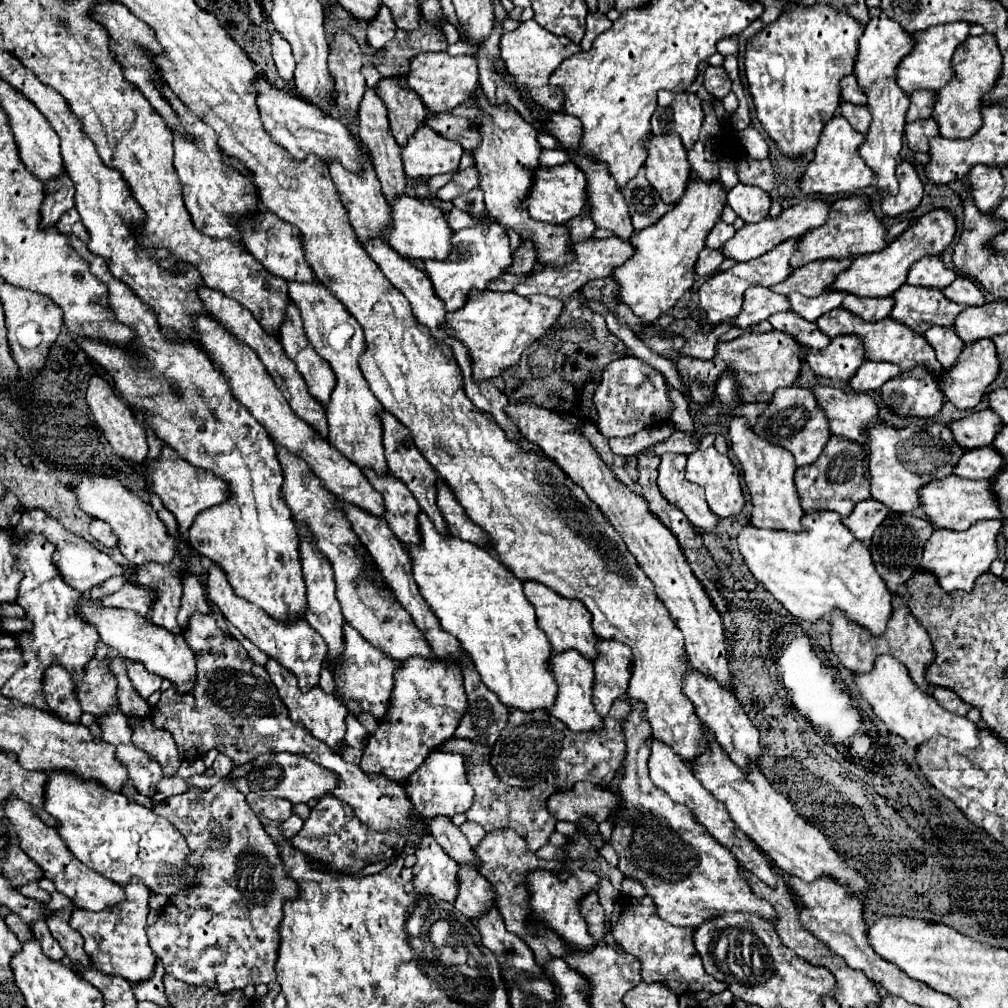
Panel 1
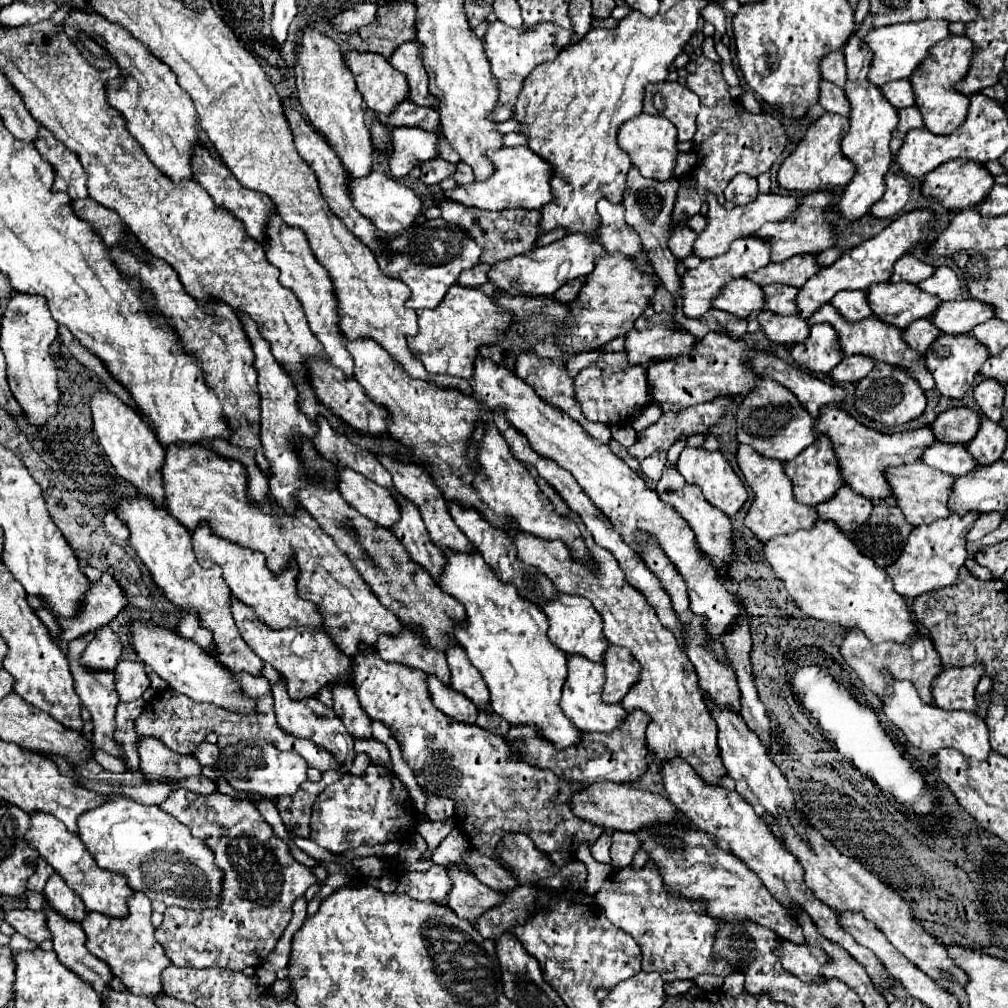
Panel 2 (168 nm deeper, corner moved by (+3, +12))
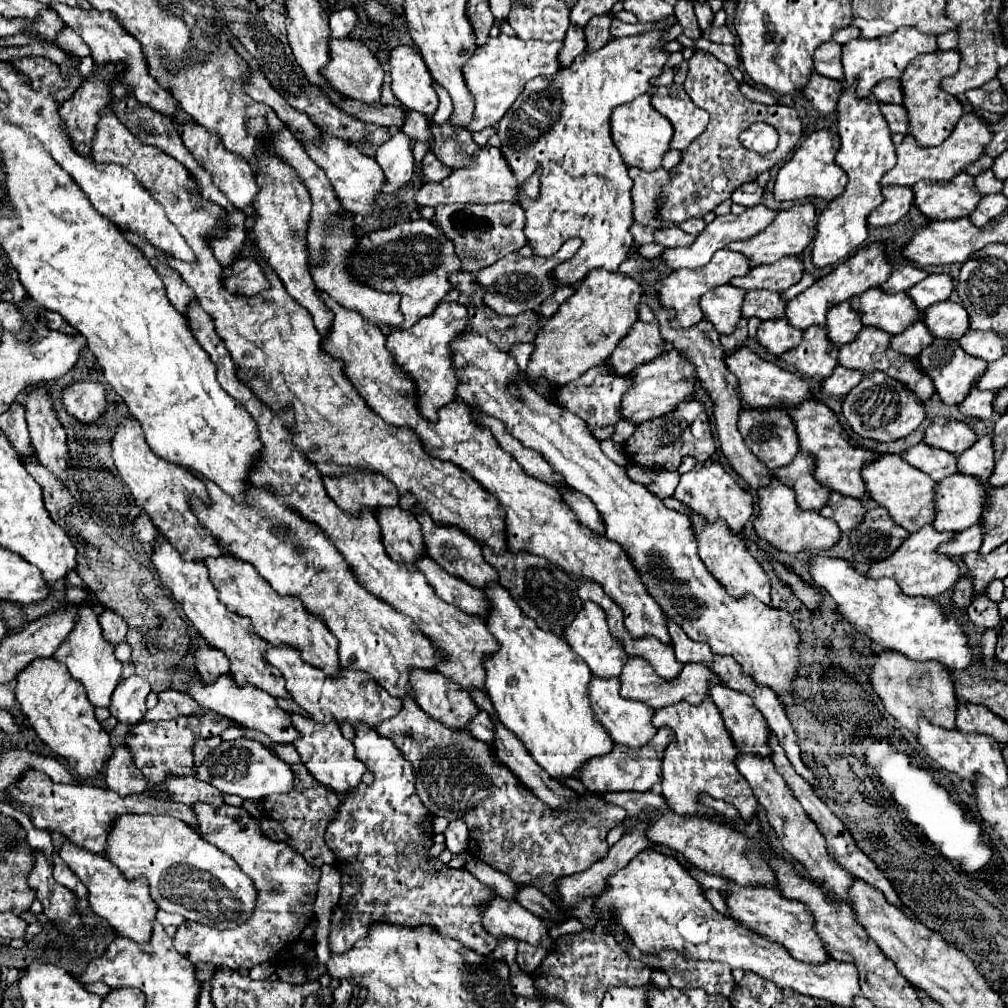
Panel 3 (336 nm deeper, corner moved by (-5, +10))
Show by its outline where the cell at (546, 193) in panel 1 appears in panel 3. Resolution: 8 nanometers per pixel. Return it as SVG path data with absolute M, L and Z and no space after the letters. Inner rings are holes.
M485 146L477 152L475 164L469 168L459 168L453 170L449 178L441 180L441 182L425 182L421 186L421 190L415 196L415 202L419 206L437 206L437 204L495 204L495 202L519 202L519 196L525 194L527 198L539 198L539 190L541 190L541 168L537 166L537 170L517 186L517 178L507 162L507 158L503 156L503 152L499 148L493 146Z

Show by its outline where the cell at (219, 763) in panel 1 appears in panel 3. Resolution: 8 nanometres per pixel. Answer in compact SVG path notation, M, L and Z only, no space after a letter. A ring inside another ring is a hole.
M209 738L209 740L201 740L197 742L197 746L193 748L195 752L195 766L201 766L201 762L219 746L219 738Z

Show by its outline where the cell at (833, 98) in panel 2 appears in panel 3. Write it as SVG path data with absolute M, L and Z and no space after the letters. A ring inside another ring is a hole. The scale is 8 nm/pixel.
M813 72L813 82L805 86L805 96L811 100L815 110L823 114L835 114L841 96L841 82Z

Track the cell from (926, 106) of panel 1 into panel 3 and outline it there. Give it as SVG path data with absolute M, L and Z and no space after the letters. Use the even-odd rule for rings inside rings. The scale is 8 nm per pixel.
M879 82L873 88L873 96L883 104L901 104L903 102L903 88L901 82Z

